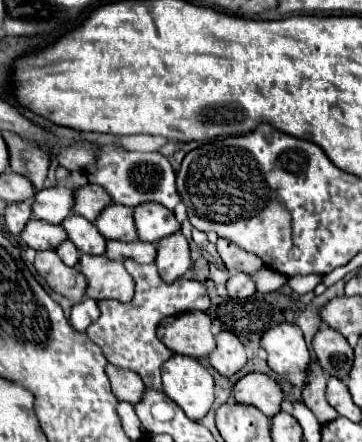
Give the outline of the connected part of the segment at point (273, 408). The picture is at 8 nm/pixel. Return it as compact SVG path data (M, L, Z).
M256 371L244 375L234 385L232 395L238 403L254 405L266 417L274 417L280 411L280 403L284 399L284 393L282 393L278 381L264 373L256 373Z

